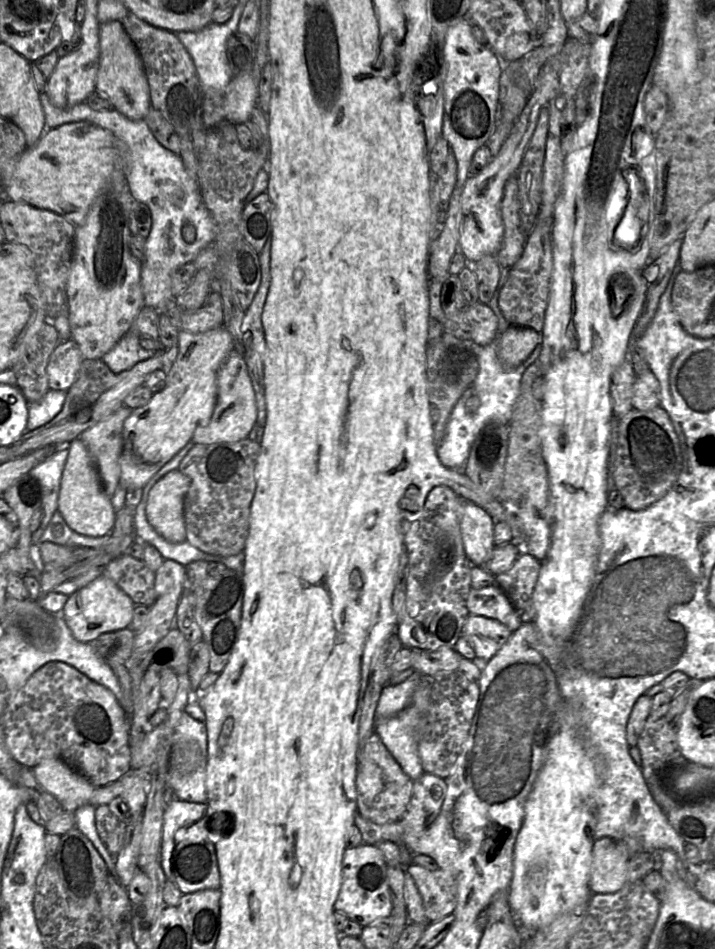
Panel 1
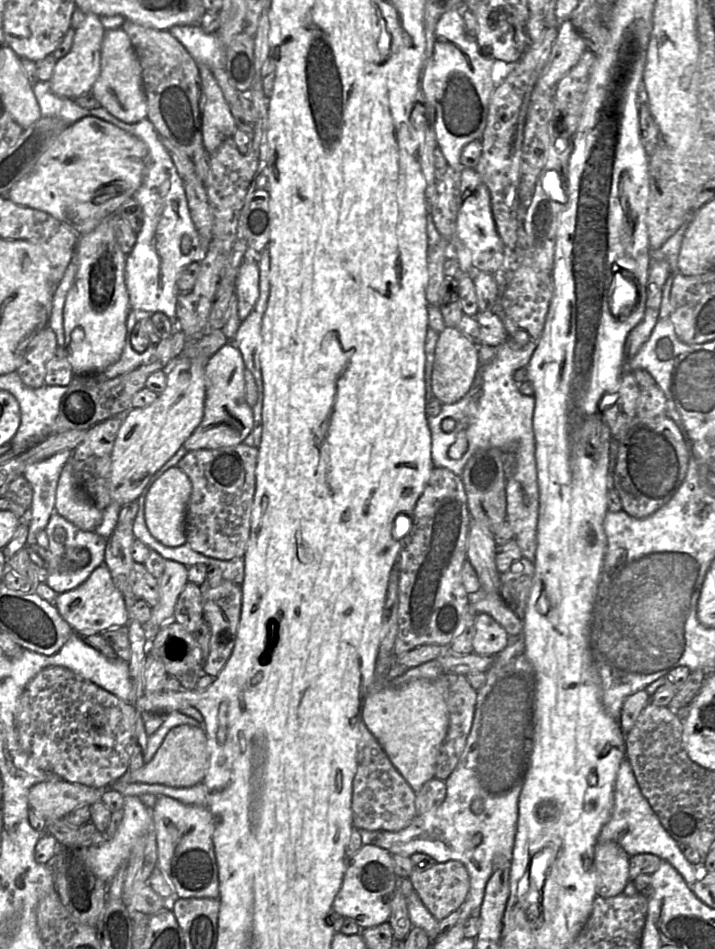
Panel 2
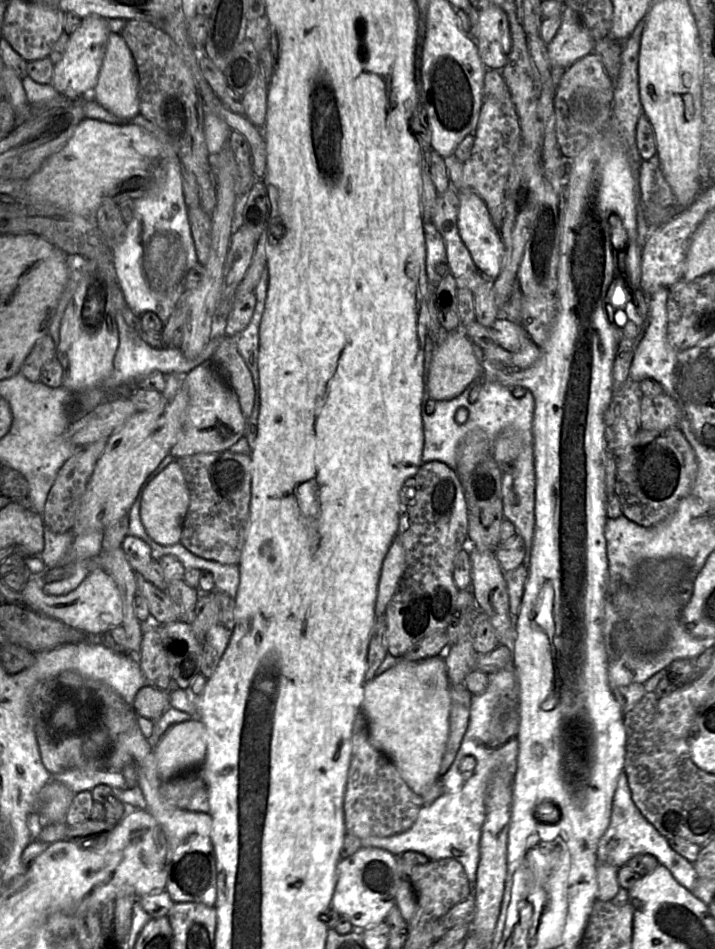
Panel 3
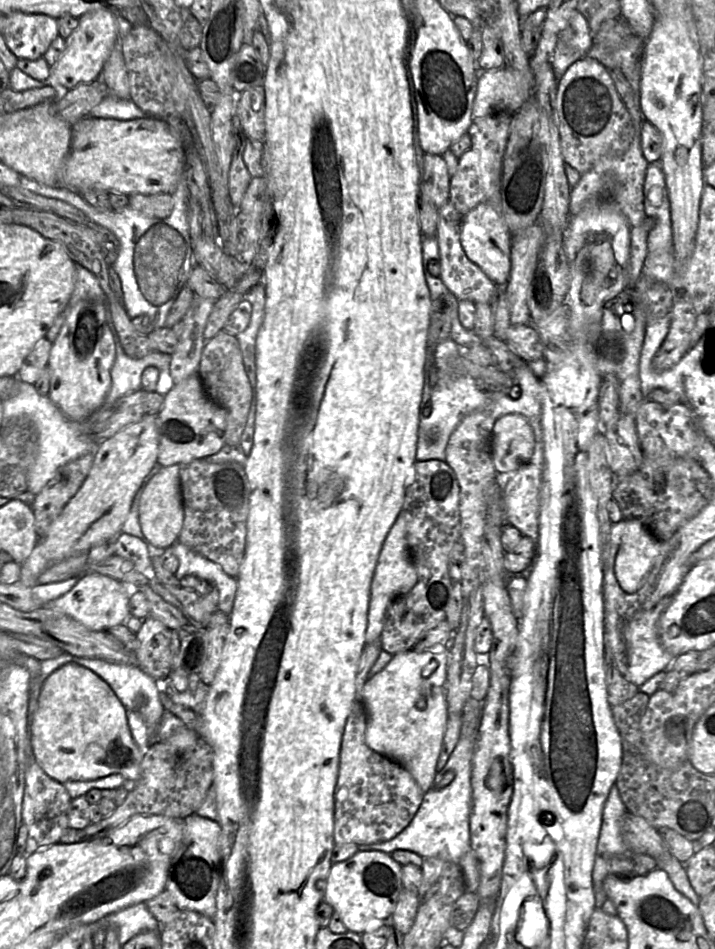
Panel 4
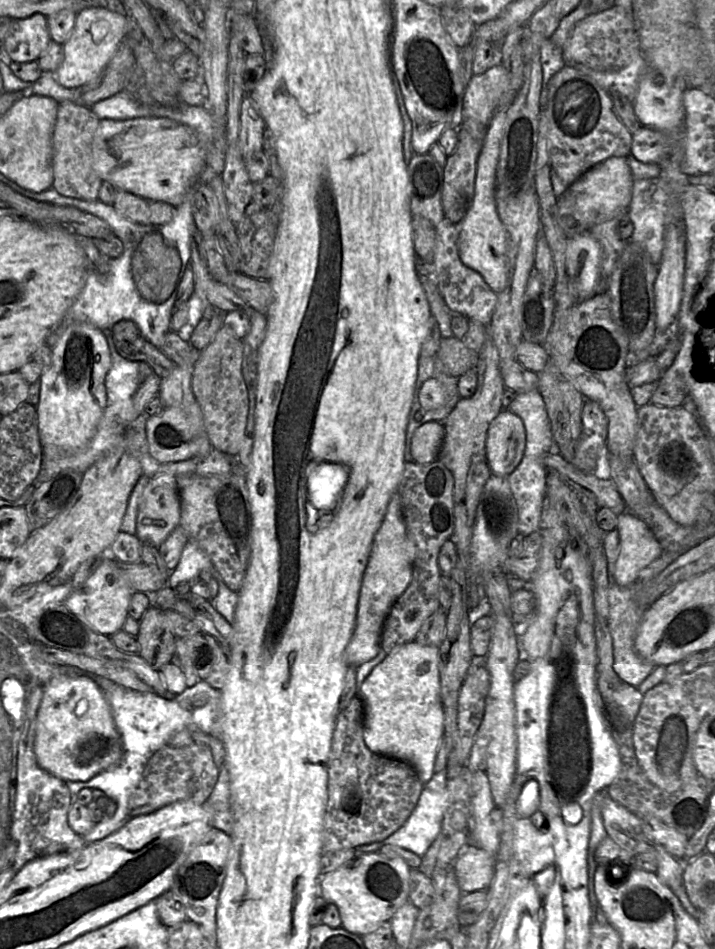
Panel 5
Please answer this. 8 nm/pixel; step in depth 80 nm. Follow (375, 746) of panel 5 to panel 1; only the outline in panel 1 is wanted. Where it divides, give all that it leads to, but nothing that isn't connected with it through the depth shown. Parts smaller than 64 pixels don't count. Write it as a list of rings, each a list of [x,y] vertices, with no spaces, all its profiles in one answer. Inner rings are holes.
[[[409,707],[393,717],[376,721],[374,732],[412,781],[423,775],[415,716]]]

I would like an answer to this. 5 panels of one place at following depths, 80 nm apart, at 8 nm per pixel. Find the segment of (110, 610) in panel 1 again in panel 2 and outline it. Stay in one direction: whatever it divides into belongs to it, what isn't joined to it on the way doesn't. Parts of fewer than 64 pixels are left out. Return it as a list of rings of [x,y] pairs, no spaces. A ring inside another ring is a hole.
[[[105,565],[96,568],[80,586],[58,594],[54,606],[59,611],[60,616],[80,637],[102,634],[112,628],[127,625],[128,622],[124,597],[116,587],[109,568]]]

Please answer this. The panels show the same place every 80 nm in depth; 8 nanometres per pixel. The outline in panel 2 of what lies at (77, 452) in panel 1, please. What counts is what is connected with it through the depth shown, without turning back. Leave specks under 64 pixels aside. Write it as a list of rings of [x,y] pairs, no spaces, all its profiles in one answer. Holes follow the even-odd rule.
[[[71,459],[63,467],[58,480],[55,512],[88,532],[94,532],[103,518],[103,510],[88,495]]]

